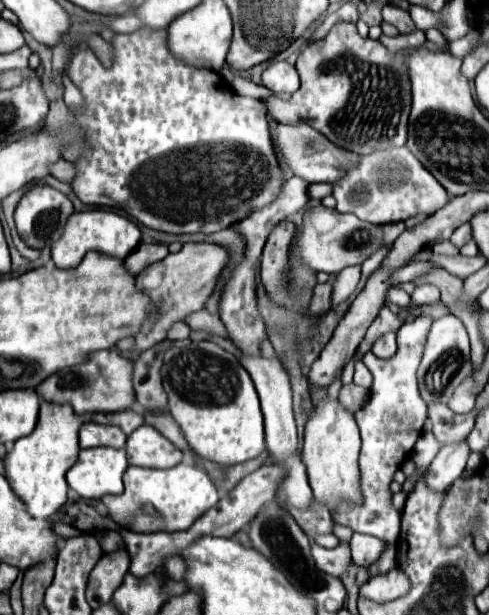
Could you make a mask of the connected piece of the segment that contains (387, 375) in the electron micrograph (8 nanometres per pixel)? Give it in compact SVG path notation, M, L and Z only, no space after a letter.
M416 317L406 321L398 329L398 351L392 359L384 361L372 353L364 355L364 363L370 369L374 383L370 387L368 401L354 413L360 427L362 449L360 449L360 491L362 503L342 501L332 513L334 523L346 525L352 531L374 535L382 541L394 543L400 535L400 511L392 505L390 483L400 463L408 459L418 435L422 433L424 421L428 419L428 407L422 401L416 385L416 369L420 365L424 337L432 325L432 317Z

